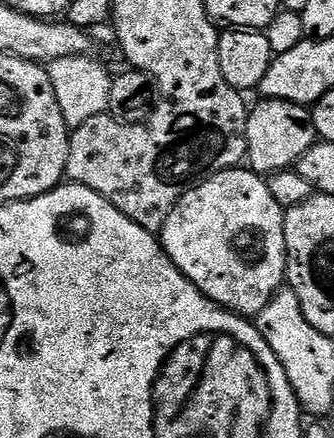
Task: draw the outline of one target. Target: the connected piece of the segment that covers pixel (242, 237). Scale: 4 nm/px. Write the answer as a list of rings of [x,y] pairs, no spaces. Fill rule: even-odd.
[[[250,167],[230,168],[216,176],[202,180],[173,206],[169,218],[161,233],[164,252],[209,298],[214,304],[220,304],[228,312],[237,312],[244,318],[258,316],[275,293],[284,287],[287,275],[287,251],[285,250],[285,209],[269,194],[266,179]]]

